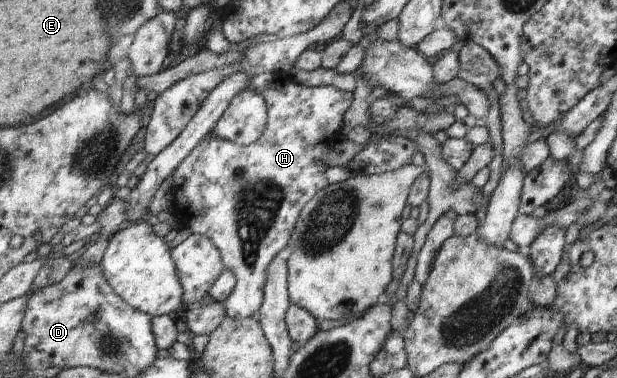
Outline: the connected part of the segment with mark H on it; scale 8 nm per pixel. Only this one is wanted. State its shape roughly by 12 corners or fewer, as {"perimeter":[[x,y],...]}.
{"perimeter":[[253,76],[251,145],[209,133],[171,209],[237,278],[226,315],[264,304],[269,266],[331,184],[353,92]]}

